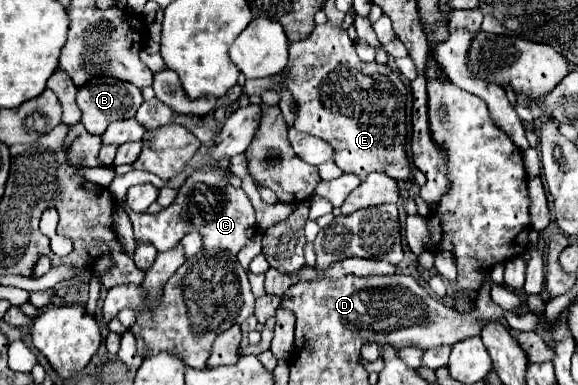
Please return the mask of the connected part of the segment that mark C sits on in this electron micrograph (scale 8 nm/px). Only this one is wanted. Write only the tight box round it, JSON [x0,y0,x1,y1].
[126,168,256,256]

